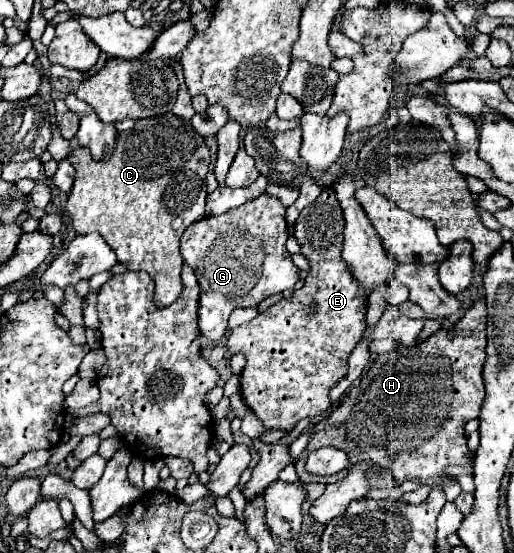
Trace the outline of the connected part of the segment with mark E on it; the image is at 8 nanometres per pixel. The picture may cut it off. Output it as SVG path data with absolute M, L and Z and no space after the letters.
M326 188L314 204L300 212L296 220L294 236L302 248L302 254L310 260L310 272L302 288L294 290L290 298L282 298L272 308L258 314L254 320L234 328L228 336L230 354L242 352L246 356L246 366L240 376L240 394L266 428L290 432L302 418L316 416L330 408L330 388L348 372L348 356L366 330L366 302L360 298L360 290L356 290L356 278L352 278L352 270L348 270L342 260L342 230L342 208L334 190Z

